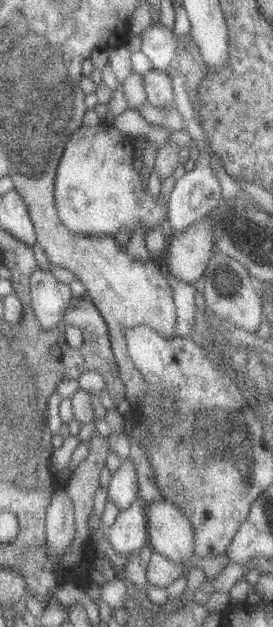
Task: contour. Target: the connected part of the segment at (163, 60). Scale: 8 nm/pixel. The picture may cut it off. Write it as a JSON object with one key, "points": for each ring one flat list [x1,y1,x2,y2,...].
{"points":[[159,23,141,32,140,51,151,62,151,70,164,72,178,46,174,33]]}

